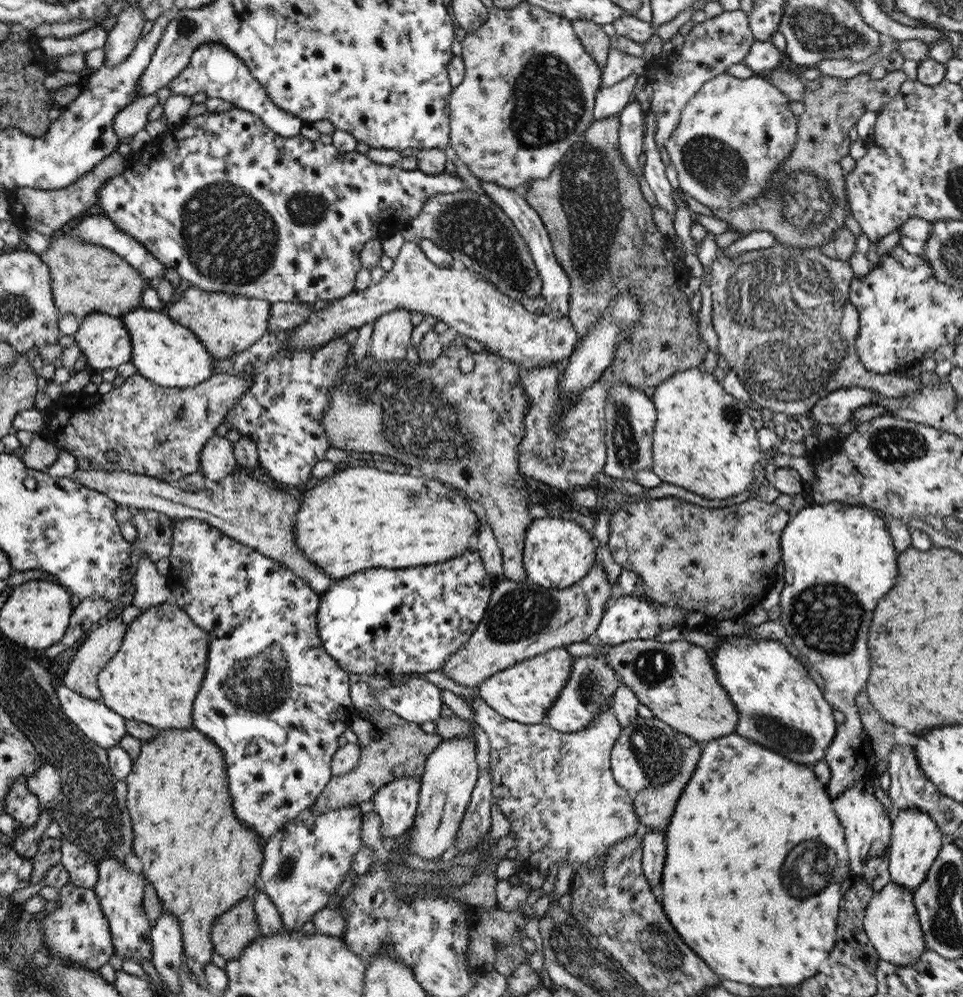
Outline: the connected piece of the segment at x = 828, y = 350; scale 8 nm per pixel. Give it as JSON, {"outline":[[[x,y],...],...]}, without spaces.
{"outline":[[[774,245],[769,248],[746,251],[738,256],[734,256],[734,258],[730,258],[726,254],[726,248],[721,248],[716,253],[716,256],[717,259],[711,266],[713,278],[710,290],[712,291],[713,303],[712,323],[719,339],[718,350],[724,356],[729,366],[736,371],[739,381],[748,391],[757,408],[764,408],[769,413],[785,412],[787,415],[804,415],[810,412],[814,404],[818,403],[818,400],[840,389],[850,387],[868,388],[886,397],[901,398],[902,396],[907,396],[908,393],[912,393],[912,391],[918,391],[918,389],[924,387],[923,378],[909,378],[904,376],[903,373],[897,372],[876,374],[866,370],[866,367],[860,361],[855,347],[855,339],[859,332],[859,314],[850,303],[849,296],[851,283],[855,277],[849,262],[834,260],[834,258],[826,256],[821,250],[804,250],[802,247],[796,247],[793,251],[790,247],[784,245]]]}

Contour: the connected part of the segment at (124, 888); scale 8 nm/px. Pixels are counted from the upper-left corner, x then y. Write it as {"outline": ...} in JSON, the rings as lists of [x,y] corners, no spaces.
{"outline":[[[102,858],[96,865],[99,880],[93,890],[100,899],[101,908],[112,928],[114,953],[123,961],[132,958],[133,962],[152,963],[152,924],[145,913],[145,885],[141,875],[130,870],[126,862],[118,862],[118,858]]]}

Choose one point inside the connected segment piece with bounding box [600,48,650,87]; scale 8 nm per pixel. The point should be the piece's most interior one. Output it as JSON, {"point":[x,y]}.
{"point":[620,65]}

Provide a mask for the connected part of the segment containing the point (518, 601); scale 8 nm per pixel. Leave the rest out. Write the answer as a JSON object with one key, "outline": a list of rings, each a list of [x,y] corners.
{"outline":[[[595,562],[586,576],[565,589],[546,588],[530,580],[500,582],[494,592],[486,614],[482,617],[476,630],[454,654],[450,654],[442,666],[443,672],[459,684],[478,687],[484,679],[526,659],[544,654],[553,648],[567,647],[572,642],[587,641],[596,632],[603,617],[604,604],[610,600],[612,586],[606,577],[604,564]]]}

